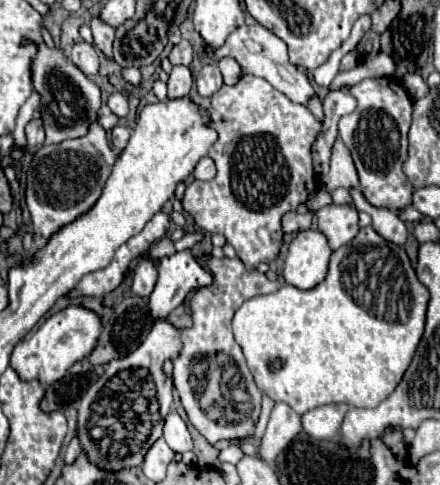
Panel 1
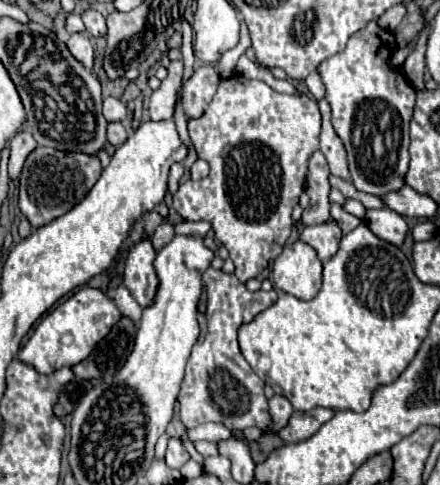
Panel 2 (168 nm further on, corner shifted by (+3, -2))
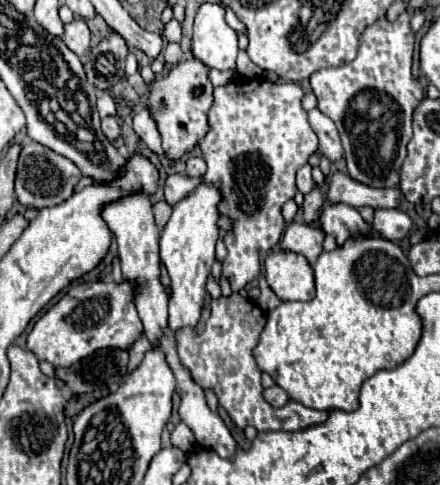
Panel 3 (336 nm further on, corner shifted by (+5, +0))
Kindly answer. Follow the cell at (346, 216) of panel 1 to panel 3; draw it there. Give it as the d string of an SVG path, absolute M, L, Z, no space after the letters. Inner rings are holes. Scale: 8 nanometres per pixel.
M290 223L282 237L282 249L302 253L308 259L308 263L314 265L314 261L324 251L322 249L324 237L326 233L318 227L312 227L308 223Z

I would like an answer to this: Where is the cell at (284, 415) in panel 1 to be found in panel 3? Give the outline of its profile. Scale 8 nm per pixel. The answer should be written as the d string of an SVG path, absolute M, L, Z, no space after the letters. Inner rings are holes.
M274 385L274 387L270 387L270 389L264 391L264 399L266 399L274 409L280 409L280 407L284 407L284 405L288 403L288 393L286 393L282 387Z

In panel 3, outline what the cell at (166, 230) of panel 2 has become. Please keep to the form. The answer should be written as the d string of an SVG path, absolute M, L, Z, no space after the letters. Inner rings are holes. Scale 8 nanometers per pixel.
M160 201L154 205L154 217L156 217L156 225L162 229L168 219L170 219L170 213L172 213L172 207L166 203L166 201Z

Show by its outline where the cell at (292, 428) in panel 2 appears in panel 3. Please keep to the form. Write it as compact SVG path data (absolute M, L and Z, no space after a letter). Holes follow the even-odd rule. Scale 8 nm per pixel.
M232 293L230 297L212 299L210 303L212 315L206 321L206 329L202 335L196 333L178 333L176 349L184 369L190 371L194 383L198 383L204 391L212 389L218 397L218 403L228 411L232 421L244 429L248 425L258 431L300 431L310 425L324 423L328 413L308 409L298 401L288 401L282 409L272 409L262 395L260 385L260 369L254 363L252 349L258 343L258 335L262 325L266 325L266 313L254 301L242 297L240 293Z

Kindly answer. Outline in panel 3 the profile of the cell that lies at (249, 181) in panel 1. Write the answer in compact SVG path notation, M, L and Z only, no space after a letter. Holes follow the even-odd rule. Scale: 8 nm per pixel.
M238 77L228 85L214 89L214 103L208 111L208 133L198 143L208 171L204 177L182 177L170 175L164 185L166 203L176 205L186 195L190 195L198 185L206 183L222 193L218 211L232 219L232 229L226 231L224 243L228 255L222 261L222 273L232 285L232 291L240 291L260 273L260 253L270 251L282 237L286 223L282 217L282 205L296 195L296 171L308 163L308 157L318 149L316 133L308 123L308 113L302 107L304 91L298 83L270 83L266 79L246 79Z

